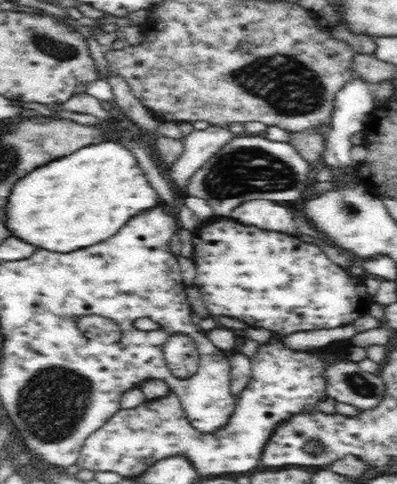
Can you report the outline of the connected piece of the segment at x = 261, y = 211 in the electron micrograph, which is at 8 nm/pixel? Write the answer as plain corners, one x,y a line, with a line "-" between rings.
267,199
244,201
242,205
234,208
230,217
247,226
302,237
302,233
298,233
298,229
296,229
294,213
290,209
277,204
277,202

